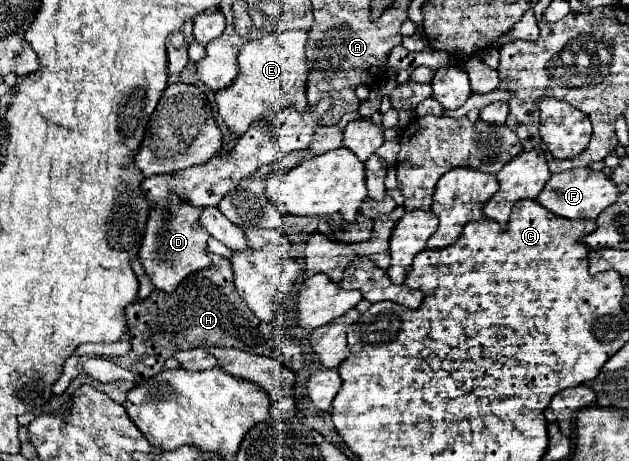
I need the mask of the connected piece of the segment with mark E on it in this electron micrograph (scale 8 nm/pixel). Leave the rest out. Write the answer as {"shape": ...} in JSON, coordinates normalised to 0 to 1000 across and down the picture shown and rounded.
{"shape":[[[458,65],[448,74],[429,69],[413,87],[397,87],[388,95],[378,121],[378,174],[372,174],[372,182],[366,182],[362,191],[343,200],[347,243],[369,291],[388,291],[401,265],[413,256],[426,260],[458,230],[467,230],[477,243],[486,239],[486,174],[493,161],[486,95],[486,65]]]}

